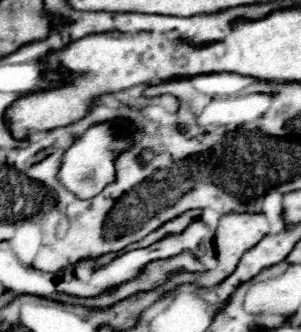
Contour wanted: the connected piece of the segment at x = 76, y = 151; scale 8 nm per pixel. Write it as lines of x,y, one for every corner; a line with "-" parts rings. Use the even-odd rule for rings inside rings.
112,120
112,122
90,126
86,130
86,134
82,138
74,140
74,144
66,150
62,168
58,174
60,182
72,194
76,194
78,198
84,198
84,200
100,194
102,188
114,180
114,158
132,144
132,136
134,136
134,128
128,120

